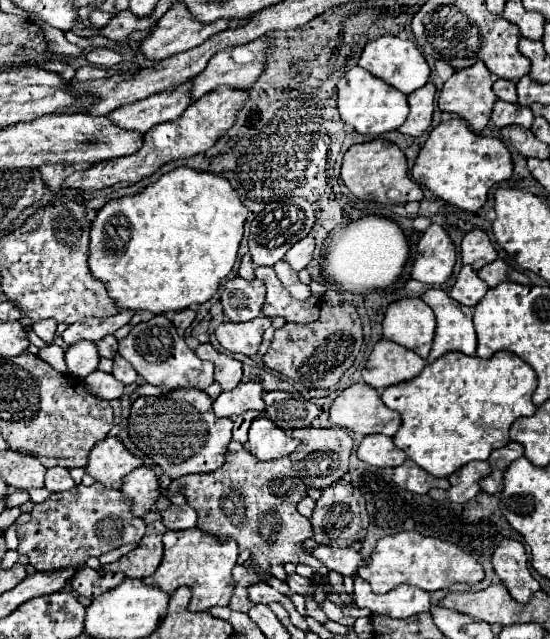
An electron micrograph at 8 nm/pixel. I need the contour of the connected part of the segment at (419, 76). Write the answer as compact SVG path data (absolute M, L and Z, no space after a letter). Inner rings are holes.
M382 36L382 38L368 42L364 46L364 52L362 52L358 64L404 94L410 94L416 88L422 88L430 78L428 62L424 60L420 50L416 48L416 44L412 40L402 40L398 36Z

